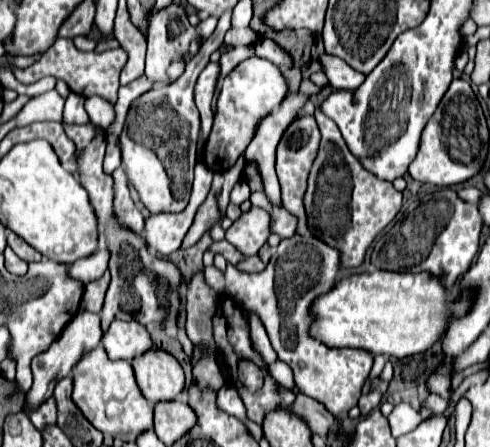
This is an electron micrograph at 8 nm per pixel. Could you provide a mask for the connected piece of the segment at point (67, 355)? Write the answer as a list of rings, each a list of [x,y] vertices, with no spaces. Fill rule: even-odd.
[[[87,310],[79,312],[73,322],[69,322],[69,326],[61,332],[61,338],[57,342],[51,344],[51,348],[43,354],[39,354],[37,358],[33,358],[31,362],[31,370],[33,370],[33,386],[31,390],[25,394],[25,404],[29,410],[35,410],[41,402],[45,402],[51,394],[53,394],[53,386],[65,378],[65,376],[71,376],[71,370],[73,366],[79,362],[79,358],[83,356],[83,352],[89,352],[93,350],[93,346],[99,344],[103,332],[101,332],[101,326],[99,326],[99,314],[91,314]]]

